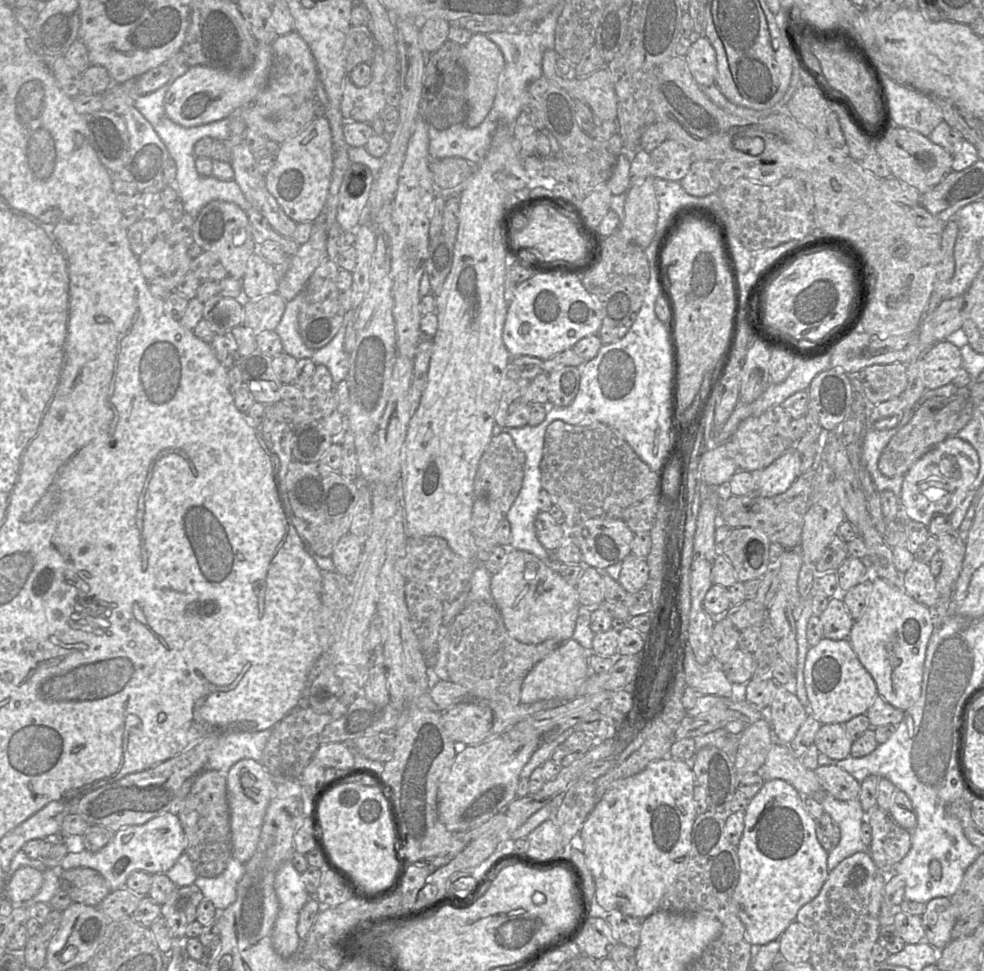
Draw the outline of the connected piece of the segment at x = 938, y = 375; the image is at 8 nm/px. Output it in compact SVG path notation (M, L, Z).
M944 340L930 347L919 358L919 376L927 389L936 389L953 382L962 366L961 349Z

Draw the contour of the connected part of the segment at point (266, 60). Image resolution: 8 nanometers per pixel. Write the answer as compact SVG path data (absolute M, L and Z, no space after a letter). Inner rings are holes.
M257 43L252 65L245 71L226 72L204 65L191 66L177 78L165 96L165 112L183 127L208 124L228 118L237 108L252 105L266 86L272 57L271 45Z

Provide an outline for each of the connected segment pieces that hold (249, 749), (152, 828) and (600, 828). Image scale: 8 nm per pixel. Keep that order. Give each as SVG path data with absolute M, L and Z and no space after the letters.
M273 729L232 731L222 735L216 749L204 765L204 769L215 770L226 775L239 760L252 759L260 762Z
M163 813L142 824L123 827L114 832L111 841L97 852L69 852L59 867L65 871L77 867L86 867L98 871L107 881L110 890L124 888L128 877L136 872L150 875L165 874L185 852L186 837L176 814Z
M667 756L652 762L640 773L609 786L578 833L587 867L595 882L598 907L606 912L618 910L640 920L659 910L664 894L688 863L690 833L697 816L693 797L695 784L695 775L685 761Z

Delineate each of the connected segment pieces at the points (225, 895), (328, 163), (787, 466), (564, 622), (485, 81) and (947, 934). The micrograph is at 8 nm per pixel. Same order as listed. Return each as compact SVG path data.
M236 859L229 860L225 871L215 878L198 876L194 882L218 911L223 911L236 900L236 887L243 874L243 864Z
M326 117L315 118L303 131L279 146L276 161L265 174L266 187L285 214L296 223L314 223L326 205L333 173L333 136Z
M795 444L767 467L750 472L762 495L774 497L784 493L800 475Z
M509 548L507 562L491 578L491 596L508 633L525 644L572 639L580 607L576 587L533 554Z
M473 33L470 40L461 46L460 62L467 77L468 115L464 125L473 128L479 126L491 111L497 92L498 80L505 67L505 60L500 48L485 34Z
M939 897L926 903L921 915L925 941L936 949L943 949L951 940L951 931L957 921L950 899Z

